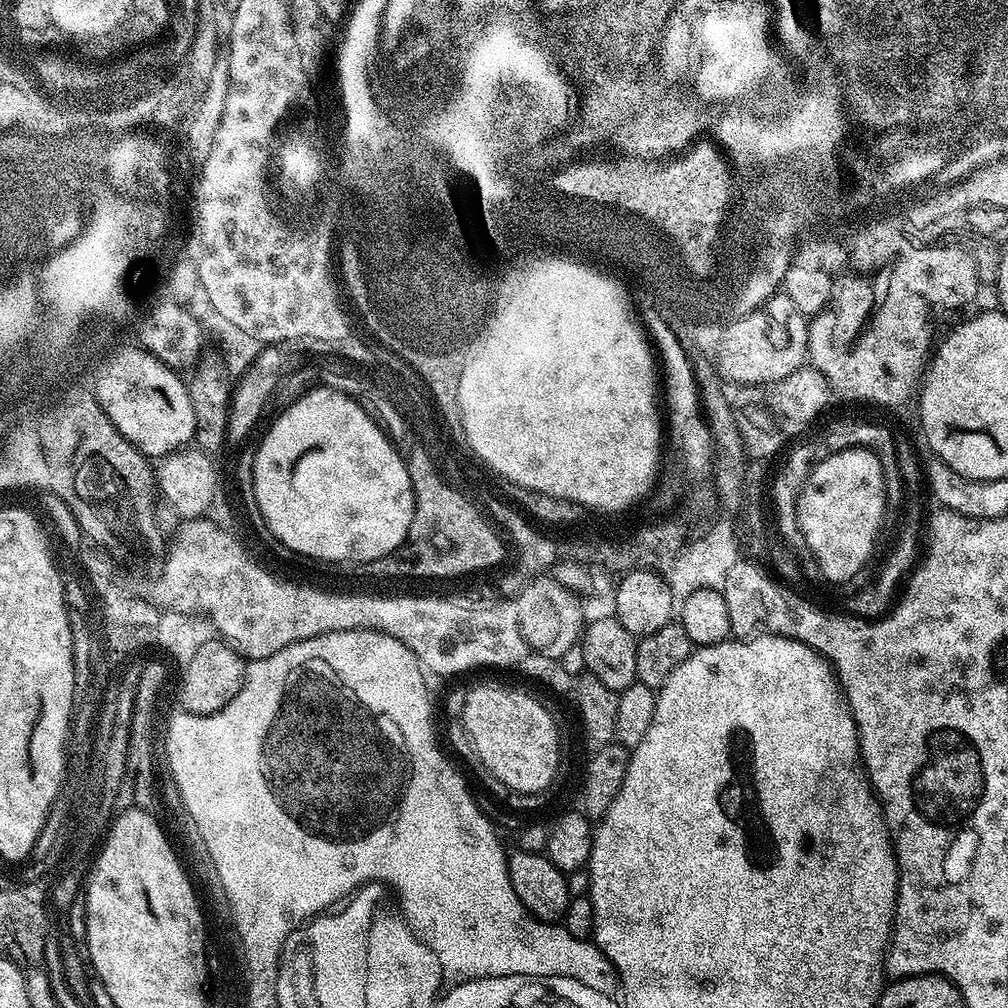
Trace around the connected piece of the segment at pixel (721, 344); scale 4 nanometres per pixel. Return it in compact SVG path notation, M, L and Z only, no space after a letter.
M775 294L765 301L762 310L738 318L721 331L720 341L714 344L715 371L732 386L786 378L805 367L808 360L808 325L788 295Z

